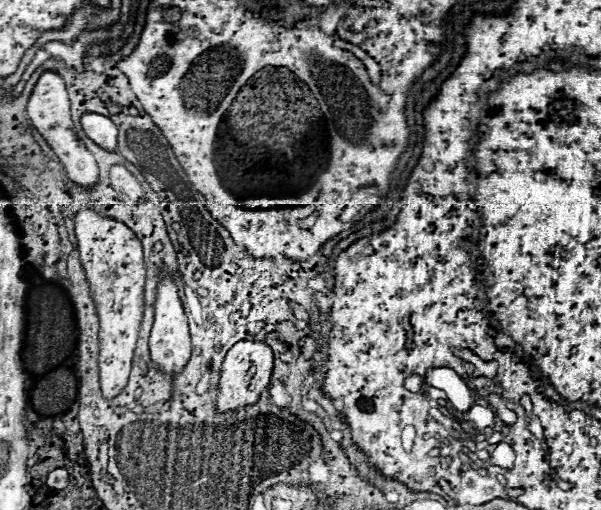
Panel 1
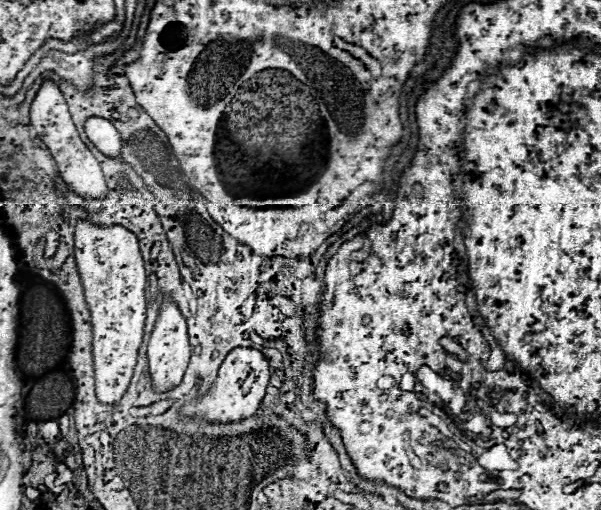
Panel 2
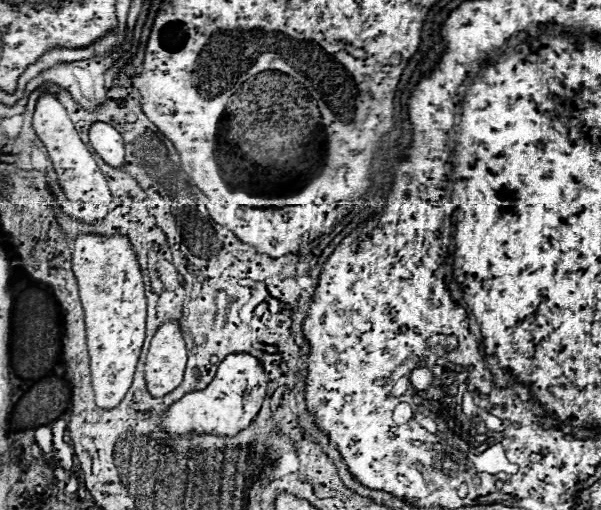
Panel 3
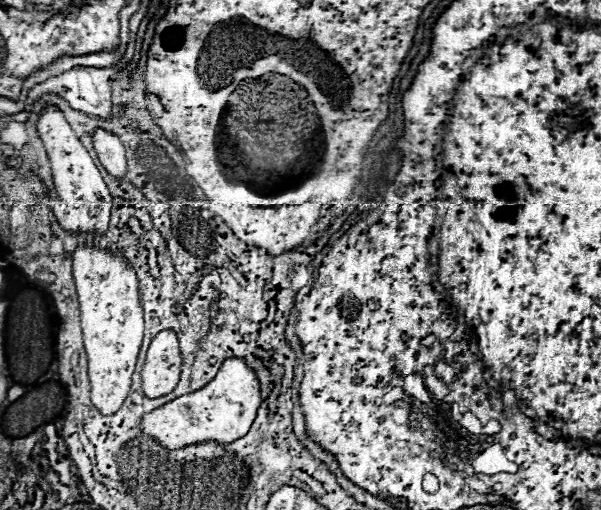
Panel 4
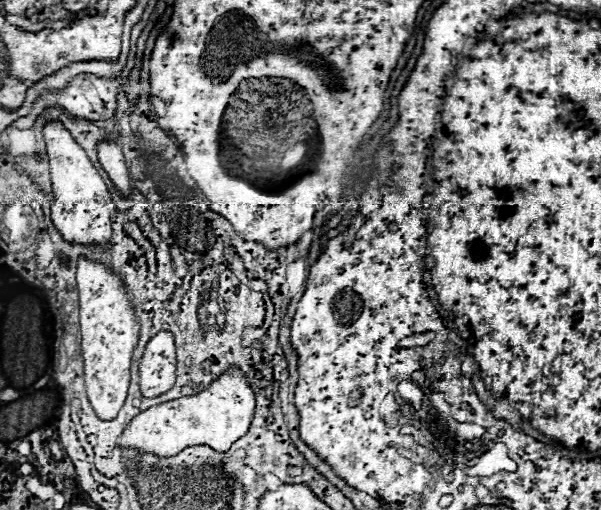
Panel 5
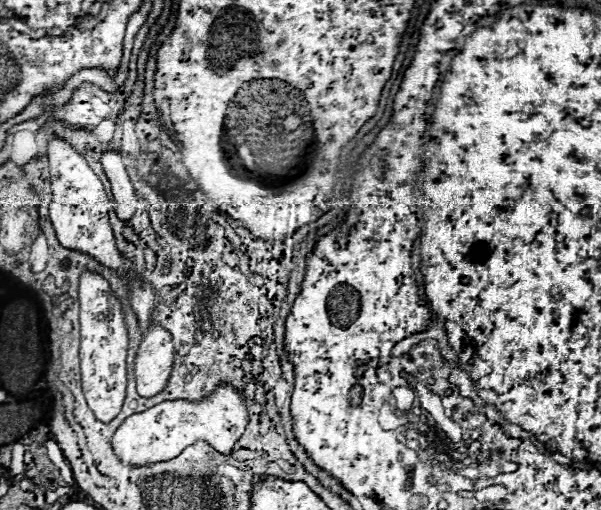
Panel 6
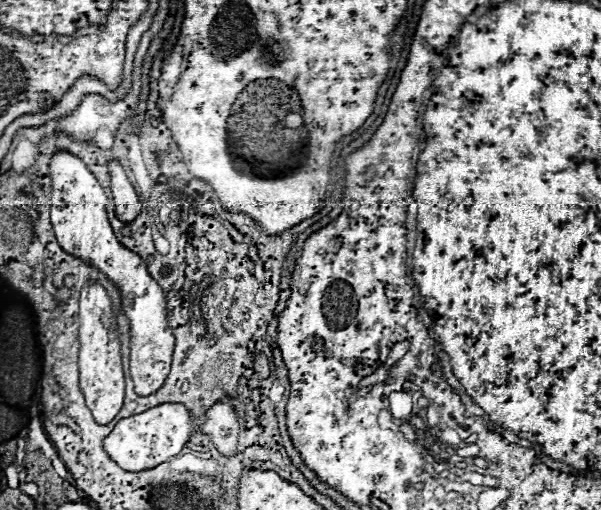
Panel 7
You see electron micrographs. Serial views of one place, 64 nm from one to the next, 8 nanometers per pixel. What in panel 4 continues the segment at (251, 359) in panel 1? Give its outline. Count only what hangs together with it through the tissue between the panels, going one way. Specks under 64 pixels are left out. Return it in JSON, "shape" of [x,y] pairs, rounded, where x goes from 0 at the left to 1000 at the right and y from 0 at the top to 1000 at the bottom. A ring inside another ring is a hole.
{"shape":[[[376,702],[349,753],[343,753],[339,761],[333,761],[326,769],[306,773],[280,792],[273,792],[270,800],[253,804],[250,812],[243,812],[236,820],[233,839],[240,851],[256,855],[260,863],[263,863],[260,843],[263,839],[276,843],[273,871],[283,871],[283,878],[303,878],[303,875],[339,867],[339,863],[356,863],[356,867],[366,867],[369,875],[376,875],[376,867],[386,867],[389,859],[399,859],[413,847],[413,839],[419,835],[419,827],[426,820],[433,792],[436,792],[433,745],[429,745],[426,729],[403,702]],[[273,820],[283,820],[283,827],[290,827],[290,820],[303,820],[303,831],[273,831]]]}

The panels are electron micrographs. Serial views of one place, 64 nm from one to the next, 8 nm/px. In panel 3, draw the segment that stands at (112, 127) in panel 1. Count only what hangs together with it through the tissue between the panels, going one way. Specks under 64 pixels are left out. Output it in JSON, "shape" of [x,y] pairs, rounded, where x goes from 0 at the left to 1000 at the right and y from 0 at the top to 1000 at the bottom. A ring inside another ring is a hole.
{"shape":[[[156,239],[146,255],[150,282],[173,310],[176,322],[200,329],[206,325],[206,278],[203,267],[176,239]]]}

